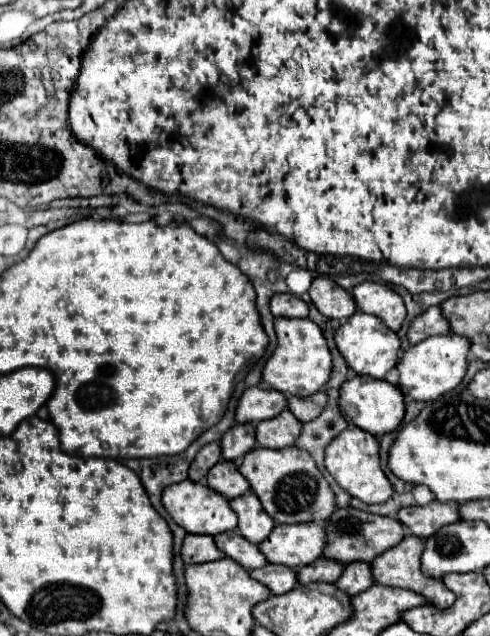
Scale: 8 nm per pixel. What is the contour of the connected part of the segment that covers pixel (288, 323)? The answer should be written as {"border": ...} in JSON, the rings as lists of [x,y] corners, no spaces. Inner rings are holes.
{"border":[[[274,318],[274,330],[278,342],[264,364],[262,380],[282,394],[310,396],[318,392],[328,382],[332,370],[332,356],[320,328],[310,318]]]}

